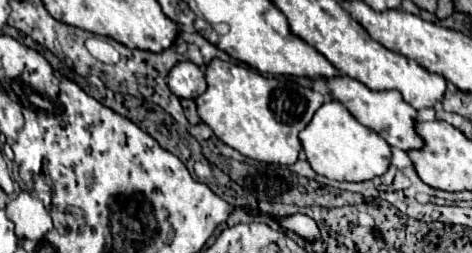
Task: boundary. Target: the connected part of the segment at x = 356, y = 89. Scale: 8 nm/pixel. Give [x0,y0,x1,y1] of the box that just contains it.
[324,76,422,150]

